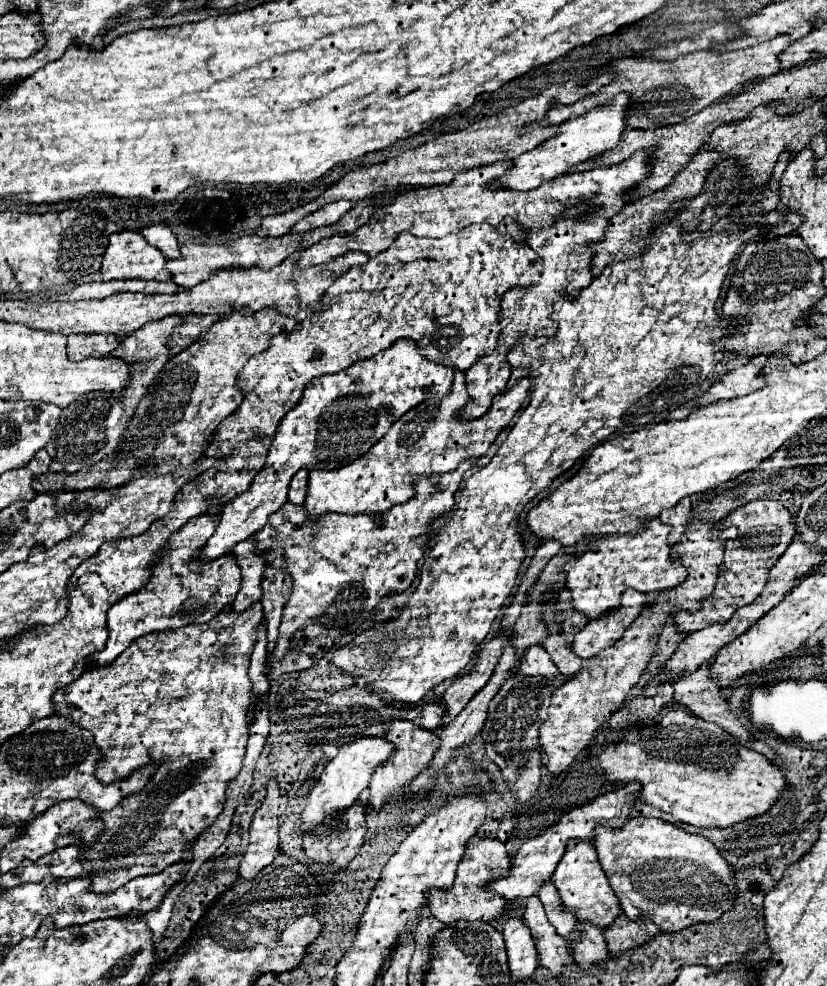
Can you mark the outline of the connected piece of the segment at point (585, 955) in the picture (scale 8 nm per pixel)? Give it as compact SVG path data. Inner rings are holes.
M583 926L585 930L585 938L581 942L571 942L571 946L575 948L573 950L573 956L575 956L575 962L589 970L591 966L595 964L603 964L607 958L609 958L609 952L607 952L607 942L605 942L605 936L603 936L603 930L599 926Z

